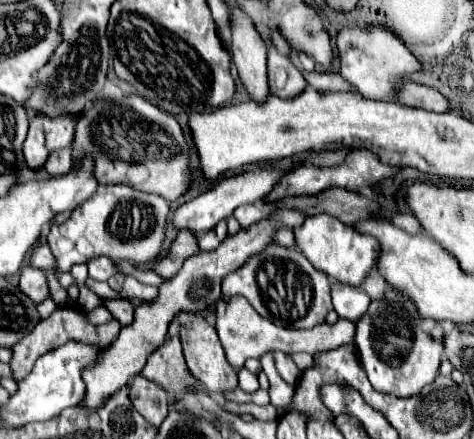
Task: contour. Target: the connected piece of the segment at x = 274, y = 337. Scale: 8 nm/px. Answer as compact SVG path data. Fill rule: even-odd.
M232 295L232 297L220 297L216 303L216 331L220 335L222 347L226 351L226 359L228 363L240 371L246 363L246 359L256 357L260 359L264 353L270 351L284 351L284 353L296 353L296 351L308 351L308 353L316 353L316 351L329 351L344 345L344 343L352 343L354 339L354 321L348 319L338 319L338 323L328 325L322 323L312 327L312 329L286 329L280 325L274 325L272 321L260 317L252 305L248 305L246 297L242 295Z

